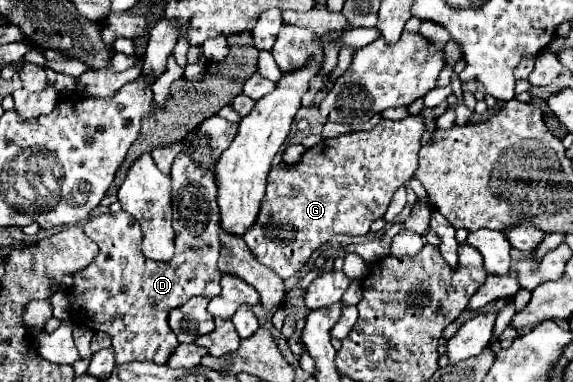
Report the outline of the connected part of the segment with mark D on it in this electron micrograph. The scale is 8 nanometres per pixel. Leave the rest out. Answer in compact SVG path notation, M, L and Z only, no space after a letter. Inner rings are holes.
M209 117L199 125L199 137L207 137L209 139L209 147L211 147L211 163L195 163L195 159L191 157L189 149L191 149L191 141L185 143L185 151L181 151L175 161L173 161L173 169L171 169L171 183L173 183L173 225L175 225L175 255L169 263L157 263L157 261L149 261L143 257L141 253L141 227L137 223L135 217L127 215L125 211L117 211L117 213L109 213L109 215L99 215L89 219L83 225L83 231L89 239L93 239L99 247L99 255L79 273L73 275L73 287L69 297L69 315L71 315L71 323L73 325L85 325L91 331L103 331L111 337L111 349L115 351L115 363L123 365L129 361L155 361L159 365L165 365L171 351L175 351L175 347L179 345L177 337L173 335L169 323L167 323L167 315L171 309L179 307L181 303L185 303L187 299L195 297L195 295L203 295L207 299L213 299L215 295L219 295L221 285L221 271L217 269L217 259L219 259L219 251L221 251L221 241L219 241L219 207L217 207L217 185L215 185L215 177L213 177L213 163L219 159L221 149L219 143L229 145L231 139L235 139L237 135L237 125L229 123L223 117Z

